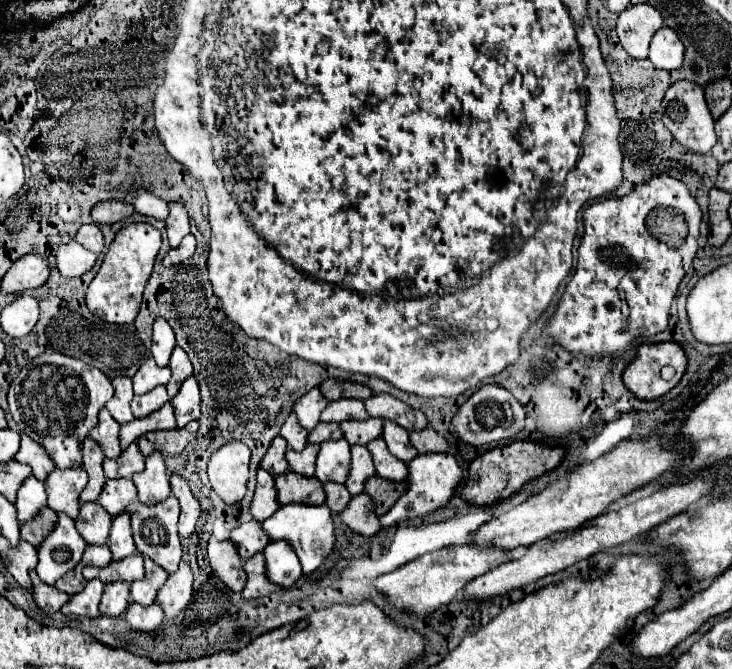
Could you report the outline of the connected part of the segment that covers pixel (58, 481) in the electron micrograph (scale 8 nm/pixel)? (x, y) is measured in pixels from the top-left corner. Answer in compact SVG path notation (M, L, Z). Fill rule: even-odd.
M75 468L75 470L53 470L51 476L45 480L47 496L49 496L49 500L47 500L49 508L55 510L57 514L65 512L71 518L79 516L79 494L85 488L85 484L87 484L87 472L83 468Z

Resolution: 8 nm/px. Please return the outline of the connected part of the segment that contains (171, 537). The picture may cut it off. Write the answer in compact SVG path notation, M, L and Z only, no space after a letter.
M169 496L167 500L155 504L155 506L145 506L141 502L135 502L129 506L131 512L131 524L133 524L133 538L135 546L141 554L147 554L155 564L165 568L169 574L175 572L181 560L181 542L177 534L177 518L179 518L179 502L175 496Z

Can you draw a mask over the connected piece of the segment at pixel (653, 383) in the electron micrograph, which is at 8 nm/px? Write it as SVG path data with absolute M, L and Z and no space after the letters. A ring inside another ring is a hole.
M675 342L641 344L637 356L623 370L623 384L639 400L655 400L667 394L683 376L687 368L685 352ZM673 366L675 376L671 380L661 378L661 368Z

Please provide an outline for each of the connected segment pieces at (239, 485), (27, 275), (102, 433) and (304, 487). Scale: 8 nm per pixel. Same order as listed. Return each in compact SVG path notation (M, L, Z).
M227 442L213 452L207 474L213 490L227 504L235 504L243 498L249 478L249 448L243 442Z
M27 254L19 258L1 280L3 292L23 292L27 288L39 288L47 282L51 268L45 258L37 254Z
M101 408L101 412L99 412L99 424L89 432L89 436L99 442L99 446L103 448L107 458L117 458L121 454L119 428L121 428L121 424L109 414L109 410Z
M283 472L275 476L277 500L281 506L285 504L307 504L309 494L321 488L321 482L315 478L305 478L295 472Z

